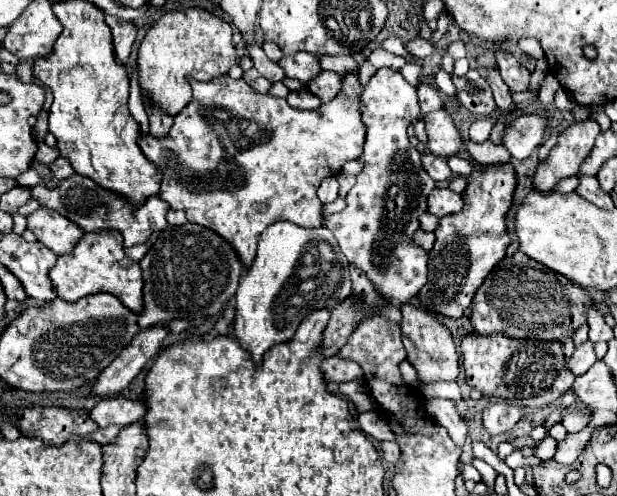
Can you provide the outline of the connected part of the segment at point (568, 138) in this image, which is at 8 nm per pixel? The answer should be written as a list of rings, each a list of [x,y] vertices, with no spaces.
[[[590,118],[568,126],[558,136],[558,142],[552,148],[548,160],[538,166],[532,188],[540,194],[552,194],[562,178],[576,176],[580,164],[588,158],[598,134],[600,126]]]

